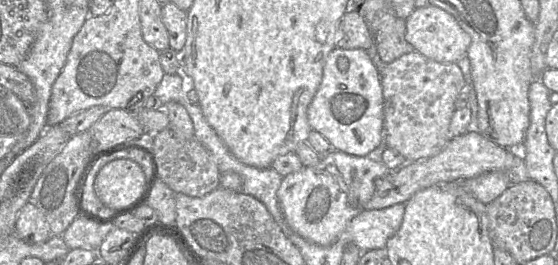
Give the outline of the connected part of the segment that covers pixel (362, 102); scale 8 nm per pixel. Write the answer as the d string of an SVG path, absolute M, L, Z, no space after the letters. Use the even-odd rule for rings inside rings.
M334 48L328 55L321 83L307 108L311 129L318 131L334 149L359 157L371 153L380 160L384 144L384 99L380 74L368 52Z

